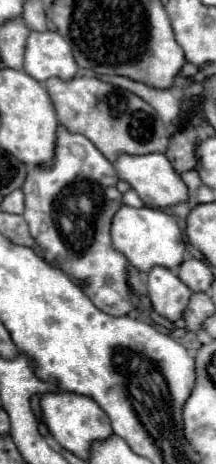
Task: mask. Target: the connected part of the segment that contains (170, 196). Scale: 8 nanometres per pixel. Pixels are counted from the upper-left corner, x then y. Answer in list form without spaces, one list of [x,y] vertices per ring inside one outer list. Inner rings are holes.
[[[120,154],[118,160],[114,162],[114,168],[122,180],[126,180],[138,196],[144,200],[148,208],[170,208],[180,202],[186,202],[188,190],[186,184],[182,182],[180,174],[172,168],[170,160],[166,154],[146,154],[146,156],[130,156],[130,154]]]

